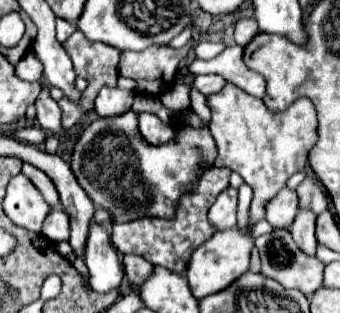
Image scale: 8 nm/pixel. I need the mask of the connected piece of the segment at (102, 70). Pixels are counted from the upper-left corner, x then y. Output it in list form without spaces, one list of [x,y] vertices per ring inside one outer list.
[[[77,30],[73,35],[71,35],[62,46],[65,48],[66,52],[69,54],[71,60],[73,60],[73,70],[77,76],[85,78],[89,82],[89,86],[85,88],[83,96],[81,96],[81,106],[77,106],[75,102],[69,102],[67,98],[61,98],[59,100],[59,106],[63,110],[63,128],[69,130],[71,126],[77,124],[77,120],[93,110],[93,100],[97,96],[97,90],[101,90],[101,86],[117,86],[117,78],[119,78],[119,72],[117,72],[117,62],[119,62],[119,50],[113,48],[113,46],[107,46],[103,42],[91,42],[87,40],[80,30]]]

